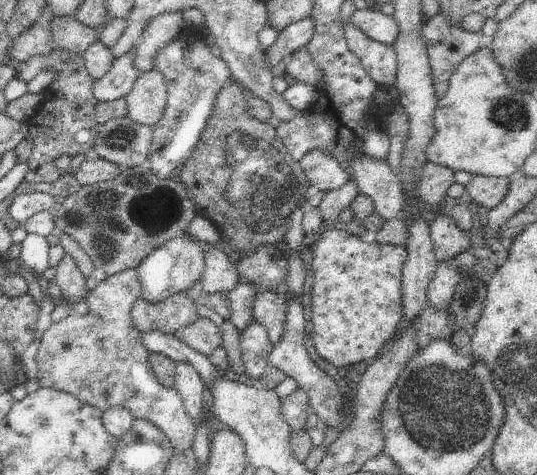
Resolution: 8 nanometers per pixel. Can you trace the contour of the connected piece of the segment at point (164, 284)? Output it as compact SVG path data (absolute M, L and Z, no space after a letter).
M182 233L143 259L136 268L142 286L140 299L151 304L160 303L175 293L183 291L190 293L190 290L199 284L205 271L205 253L196 242L197 240L187 233Z

